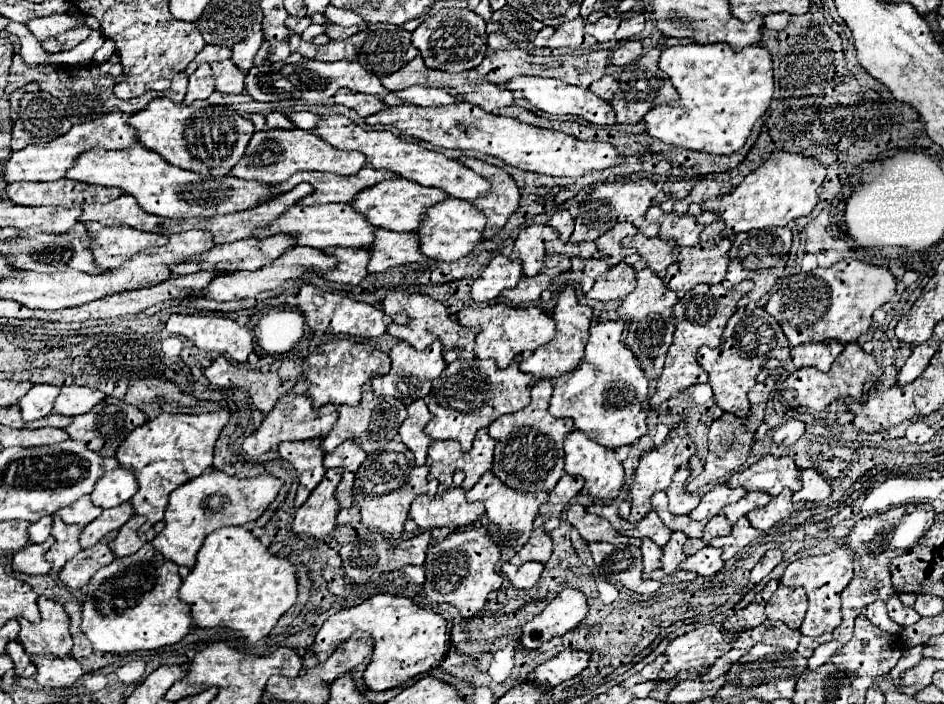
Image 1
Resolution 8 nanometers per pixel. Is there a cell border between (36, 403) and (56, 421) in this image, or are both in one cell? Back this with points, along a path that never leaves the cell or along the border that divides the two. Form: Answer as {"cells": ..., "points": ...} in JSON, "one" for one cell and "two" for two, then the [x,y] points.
{"cells":"two","points":[[25,423],[40,420],[41,418],[44,418],[45,416],[48,416],[50,413],[52,413]]}

